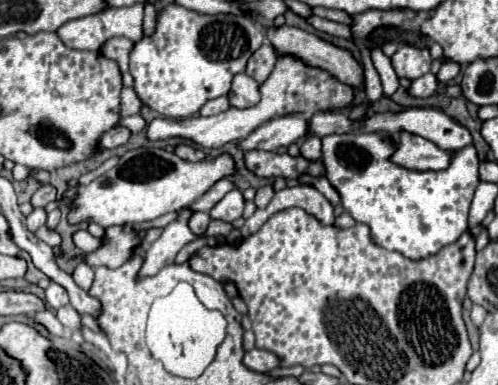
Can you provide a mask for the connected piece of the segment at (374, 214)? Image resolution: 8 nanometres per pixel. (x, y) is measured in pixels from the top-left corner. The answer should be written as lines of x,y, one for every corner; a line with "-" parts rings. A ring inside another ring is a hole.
352,132
352,134
332,134
322,138
322,160
326,166
326,178
338,190
342,206
352,214
356,222
370,226
376,244
388,250
396,250
406,258
420,260
436,254
442,246
458,240
458,236
468,228
468,208
478,184
478,154
470,144
452,156
452,164
440,172
412,172
390,162
394,144
386,132

